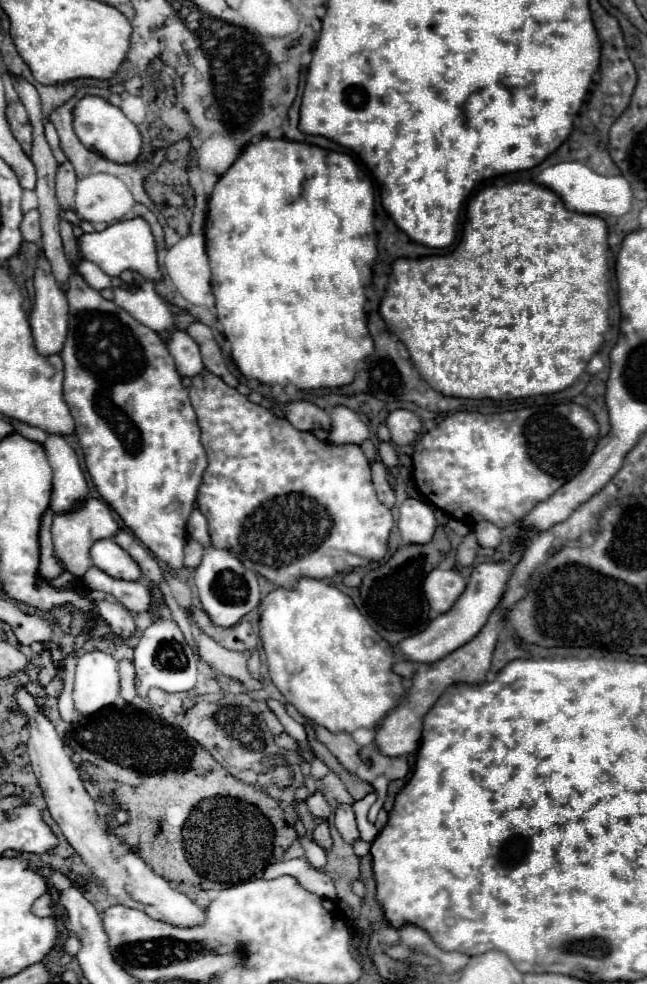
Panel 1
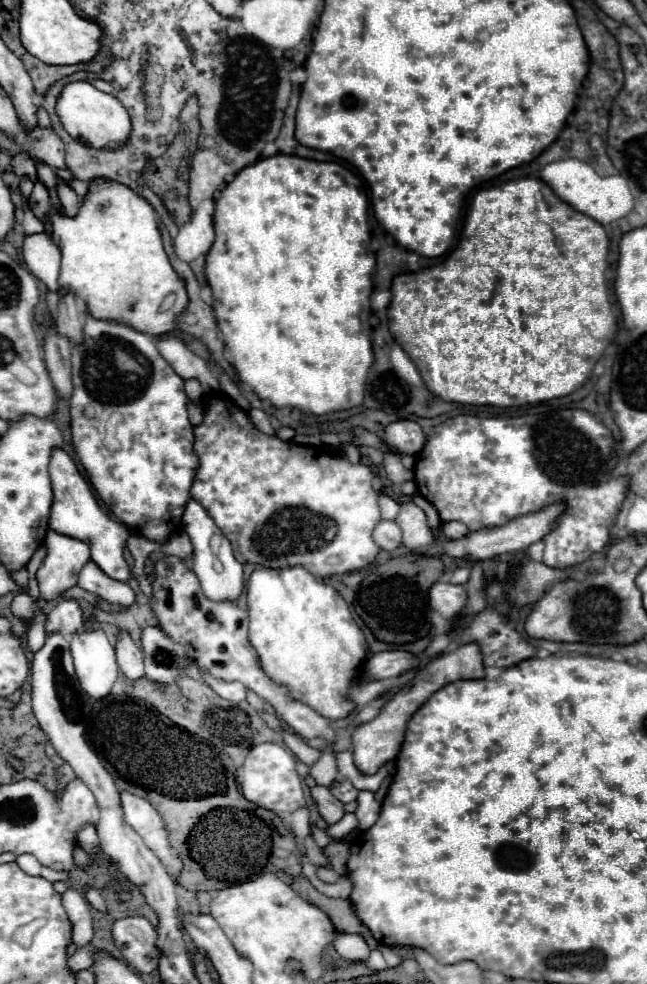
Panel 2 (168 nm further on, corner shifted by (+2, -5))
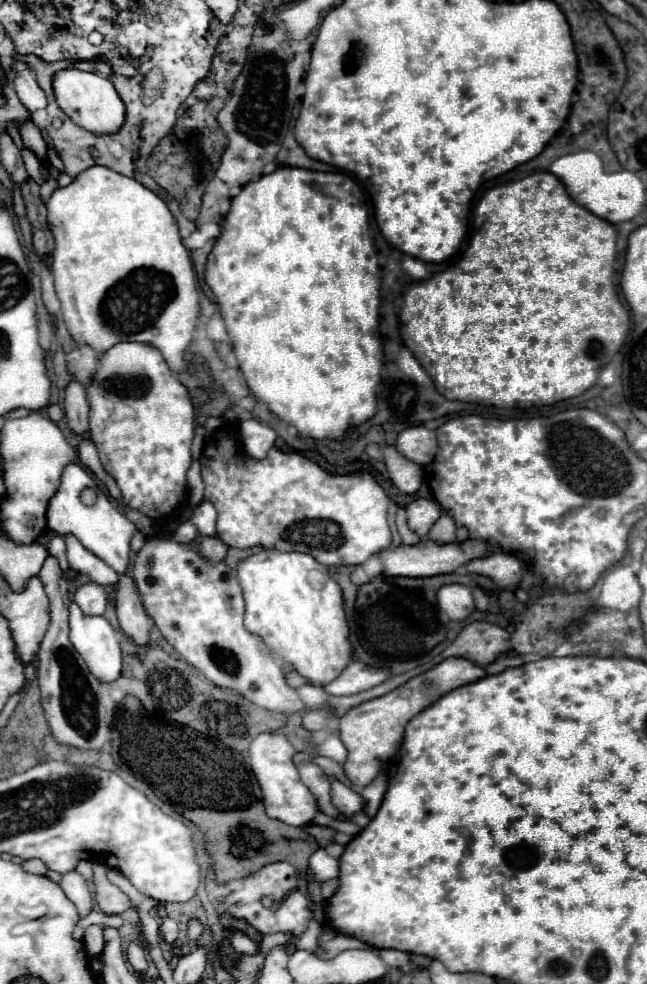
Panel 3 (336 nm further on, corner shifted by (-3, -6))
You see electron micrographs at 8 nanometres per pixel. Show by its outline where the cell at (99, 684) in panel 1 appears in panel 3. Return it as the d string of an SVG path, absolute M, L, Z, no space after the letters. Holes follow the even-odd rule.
M71 602L69 606L69 626L71 634L69 640L75 646L75 650L81 654L85 664L89 666L89 672L99 682L115 682L121 676L123 658L121 658L121 642L119 634L113 630L113 626L103 616L85 616L77 604Z

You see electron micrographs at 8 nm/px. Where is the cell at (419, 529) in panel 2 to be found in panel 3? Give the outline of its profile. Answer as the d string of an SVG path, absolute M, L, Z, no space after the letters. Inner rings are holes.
M417 498L407 506L407 524L421 538L429 534L437 518L439 518L439 508L431 500Z

